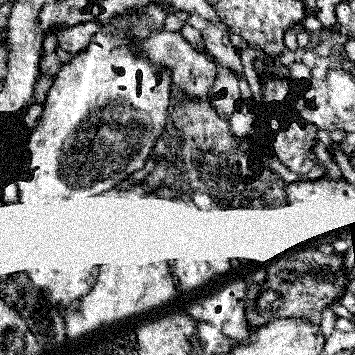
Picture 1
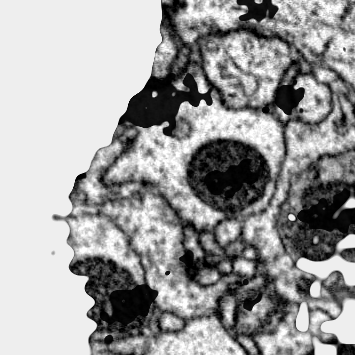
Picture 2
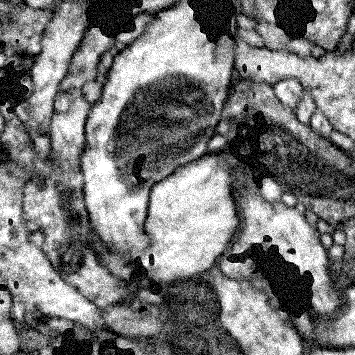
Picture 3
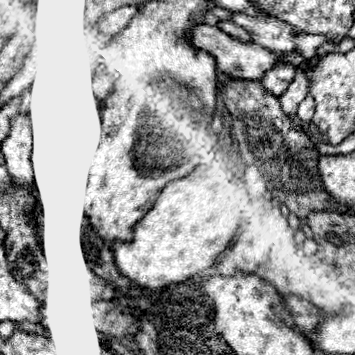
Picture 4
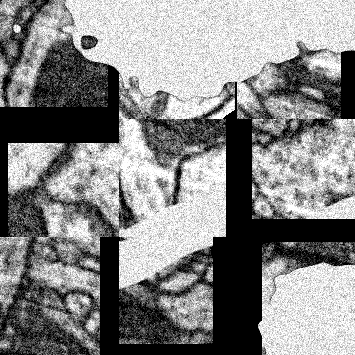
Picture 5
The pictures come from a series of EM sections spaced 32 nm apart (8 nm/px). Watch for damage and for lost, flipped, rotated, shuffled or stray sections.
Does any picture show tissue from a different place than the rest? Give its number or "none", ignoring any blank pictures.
2

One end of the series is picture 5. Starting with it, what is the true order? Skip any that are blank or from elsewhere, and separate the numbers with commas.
5, 3, 4, 1

